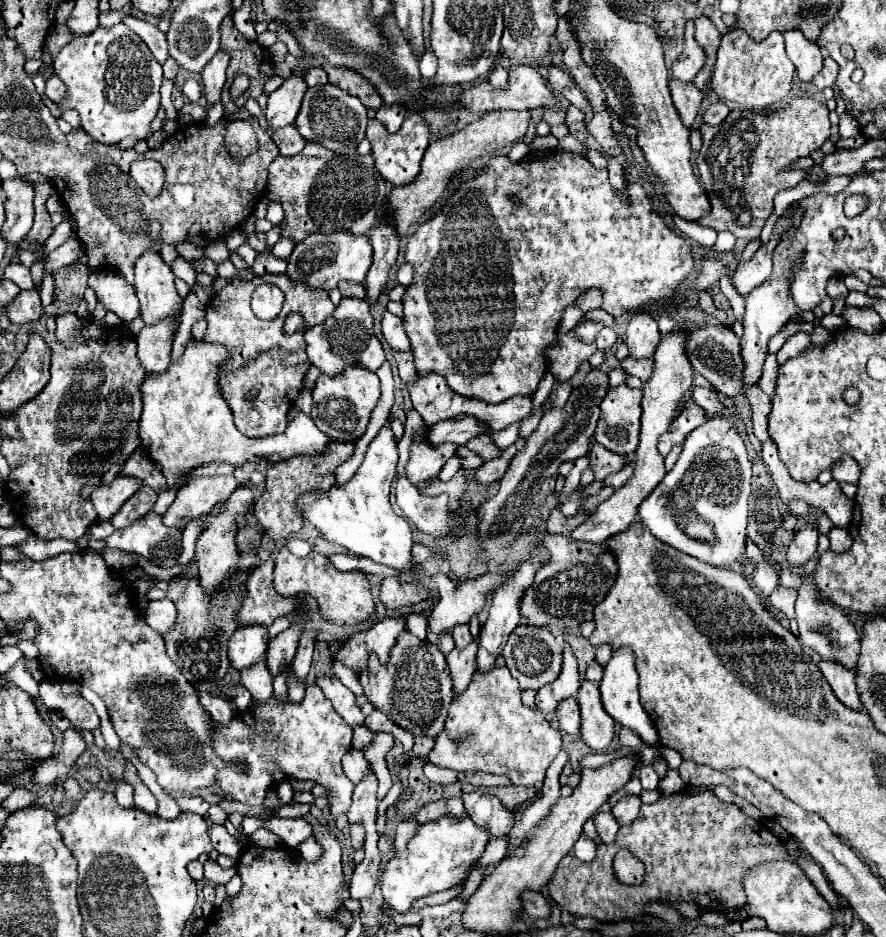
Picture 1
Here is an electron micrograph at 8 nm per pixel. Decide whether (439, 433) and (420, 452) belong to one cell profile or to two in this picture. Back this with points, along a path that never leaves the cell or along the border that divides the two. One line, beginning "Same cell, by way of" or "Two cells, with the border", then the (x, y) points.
Two cells, with the border (426, 428), (427, 434), (425, 435), (425, 439), (429, 441), (429, 445), (435, 446), (445, 443), (452, 443), (458, 445), (459, 447)

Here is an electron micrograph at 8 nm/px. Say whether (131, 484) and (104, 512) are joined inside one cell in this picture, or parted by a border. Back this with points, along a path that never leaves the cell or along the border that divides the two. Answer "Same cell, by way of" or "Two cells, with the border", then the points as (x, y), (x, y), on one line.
Same cell, by way of (120, 497)

